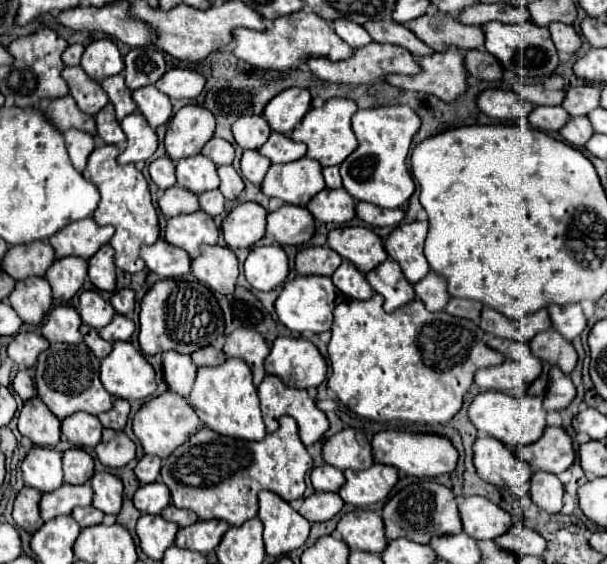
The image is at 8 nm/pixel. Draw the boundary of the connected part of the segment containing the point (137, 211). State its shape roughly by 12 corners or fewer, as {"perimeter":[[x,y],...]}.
{"perimeter":[[118,145],[96,147],[82,175],[102,195],[98,225],[114,225],[116,267],[144,269],[156,243],[148,181]]}

